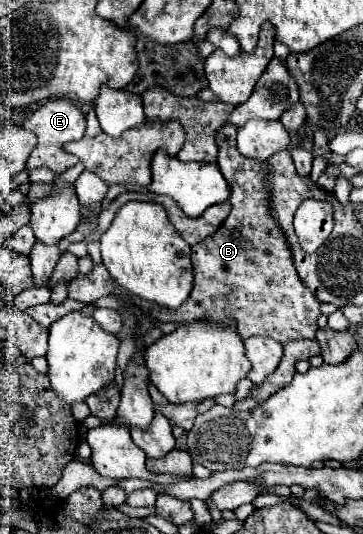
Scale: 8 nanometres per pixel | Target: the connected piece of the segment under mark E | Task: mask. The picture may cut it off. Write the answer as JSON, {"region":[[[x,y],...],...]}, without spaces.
{"region":[[[57,98],[57,100],[49,100],[45,102],[37,112],[33,112],[33,116],[23,124],[27,130],[33,130],[39,138],[37,148],[31,152],[29,160],[27,160],[27,170],[33,168],[41,168],[47,166],[53,172],[65,172],[67,168],[75,166],[79,162],[77,156],[71,156],[67,152],[63,152],[63,146],[71,140],[79,140],[85,134],[85,114],[79,106],[73,104],[71,98]]]}

